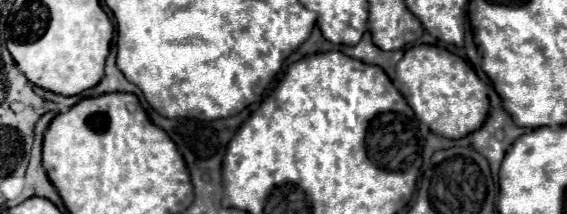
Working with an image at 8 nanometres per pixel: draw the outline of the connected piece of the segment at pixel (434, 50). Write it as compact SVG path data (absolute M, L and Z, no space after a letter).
M414 45L404 51L402 61L396 67L395 87L414 109L416 117L430 127L432 133L462 139L468 133L480 129L488 115L486 85L474 73L474 69L458 55L436 45Z

